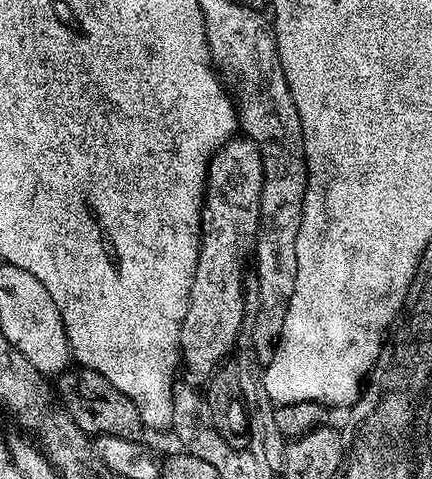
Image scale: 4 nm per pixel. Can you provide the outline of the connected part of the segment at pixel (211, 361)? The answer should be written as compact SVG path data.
M231 139L214 154L206 174L206 200L202 202L202 247L188 311L179 330L180 357L198 377L209 378L214 368L240 341L244 311L242 240L258 232L262 194L262 156L249 139Z

